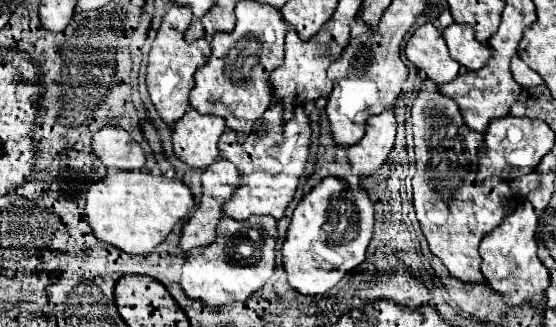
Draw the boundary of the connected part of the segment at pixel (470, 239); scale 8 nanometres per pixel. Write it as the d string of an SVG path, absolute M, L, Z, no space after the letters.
M426 80L418 88L412 104L412 126L416 144L416 174L412 178L414 208L430 250L444 262L454 278L462 280L460 276L464 276L462 282L484 284L476 254L478 244L484 238L484 232L496 228L504 214L514 210L518 198L502 178L476 182L472 166L478 162L478 150L484 146L484 134L474 132L464 124L458 104L440 94L432 80Z

